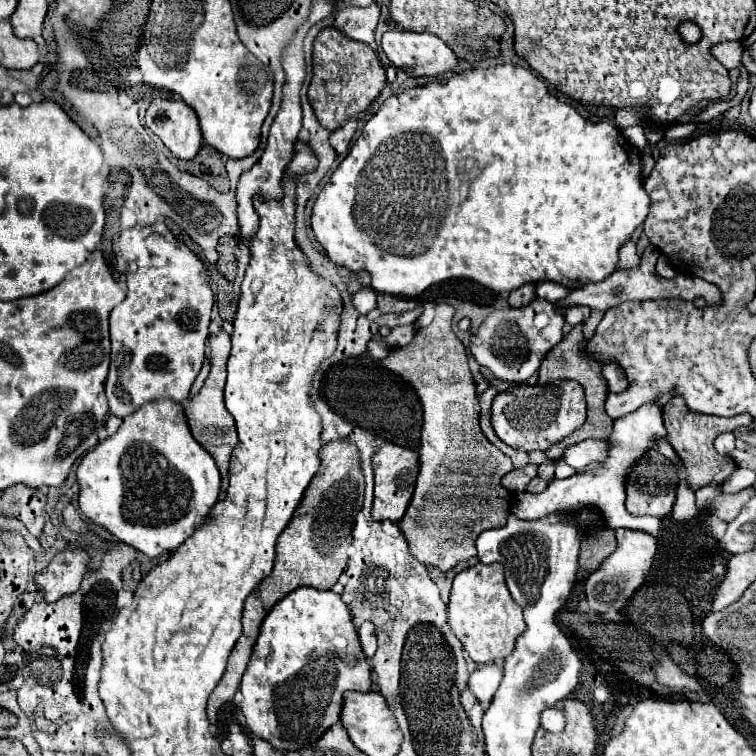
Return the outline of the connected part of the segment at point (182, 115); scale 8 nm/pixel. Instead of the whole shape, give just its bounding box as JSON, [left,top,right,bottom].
[145,100,203,160]

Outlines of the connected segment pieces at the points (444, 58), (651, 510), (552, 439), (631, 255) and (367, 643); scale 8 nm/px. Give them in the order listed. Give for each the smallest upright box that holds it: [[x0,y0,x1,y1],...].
[[381,30,457,76],[627,450,679,518],[491,380,585,452],[619,240,639,268],[357,622,377,658]]

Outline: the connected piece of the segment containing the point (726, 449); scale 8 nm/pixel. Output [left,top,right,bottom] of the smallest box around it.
[715,432,735,456]

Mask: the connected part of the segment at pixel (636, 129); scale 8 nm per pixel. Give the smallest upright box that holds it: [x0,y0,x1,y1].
[623,126,649,150]

